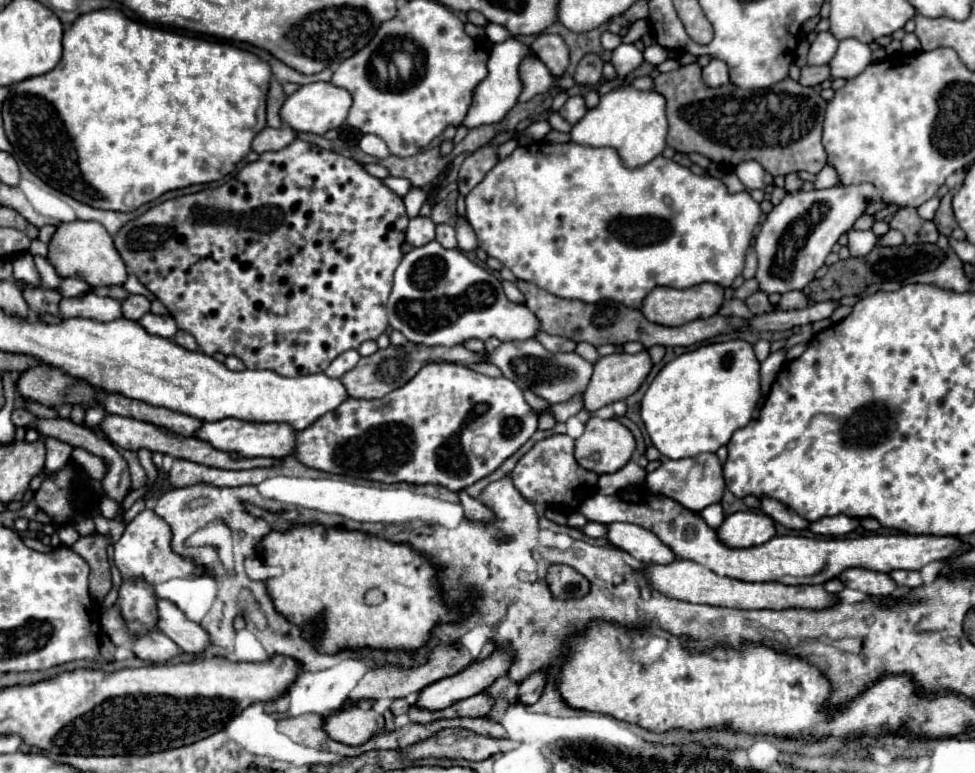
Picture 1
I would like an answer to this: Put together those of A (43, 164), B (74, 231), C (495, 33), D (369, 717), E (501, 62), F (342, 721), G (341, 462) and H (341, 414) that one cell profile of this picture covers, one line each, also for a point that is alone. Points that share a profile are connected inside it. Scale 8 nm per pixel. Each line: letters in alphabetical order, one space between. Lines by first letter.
A
B
C
D F
E
G H

